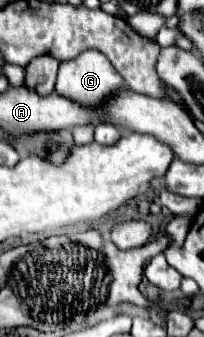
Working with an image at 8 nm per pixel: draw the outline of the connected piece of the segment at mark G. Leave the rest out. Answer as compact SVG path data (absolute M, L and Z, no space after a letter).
M97 49L83 51L77 59L59 65L55 91L87 107L103 103L113 91L123 87L121 75Z

